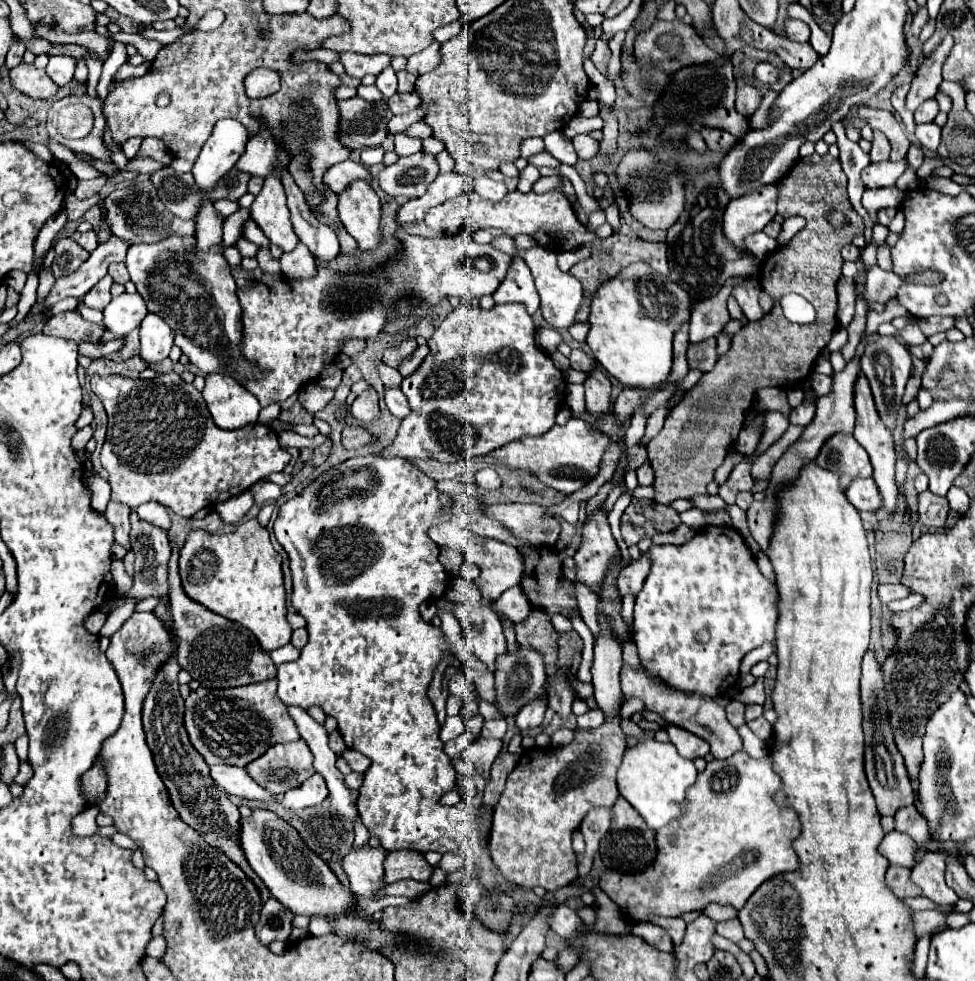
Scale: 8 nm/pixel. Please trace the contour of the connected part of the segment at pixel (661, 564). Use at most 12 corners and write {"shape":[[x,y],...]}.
{"shape":[[733,526],[649,548],[641,664],[727,694],[777,590]]}

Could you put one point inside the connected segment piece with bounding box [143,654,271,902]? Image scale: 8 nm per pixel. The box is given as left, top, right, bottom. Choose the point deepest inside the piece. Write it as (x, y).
(186, 776)

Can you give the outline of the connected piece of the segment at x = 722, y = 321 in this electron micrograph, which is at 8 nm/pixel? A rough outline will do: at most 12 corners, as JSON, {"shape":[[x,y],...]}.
{"shape":[[733,278],[719,296],[703,300],[689,320],[689,340],[717,336],[729,322],[727,298]]}

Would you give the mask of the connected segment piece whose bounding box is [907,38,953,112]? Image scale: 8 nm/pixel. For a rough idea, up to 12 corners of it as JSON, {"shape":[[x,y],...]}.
{"shape":[[953,38],[927,54],[911,80],[907,108],[935,98]]}

